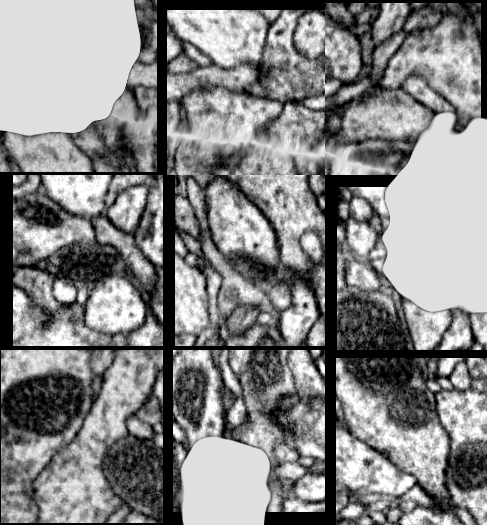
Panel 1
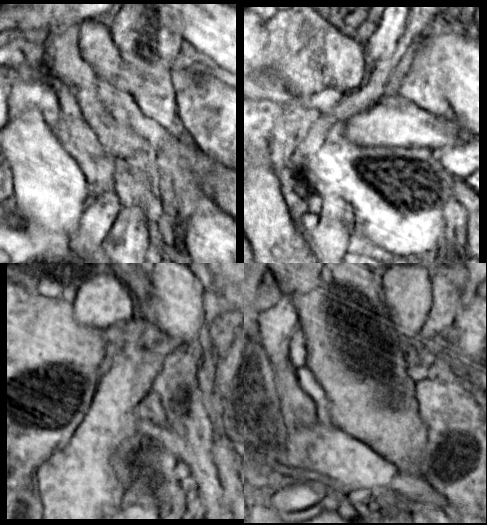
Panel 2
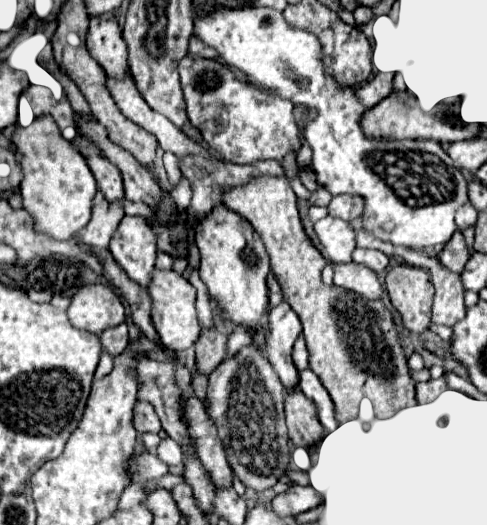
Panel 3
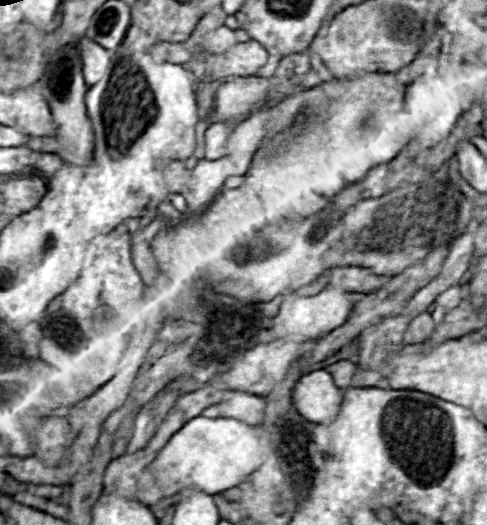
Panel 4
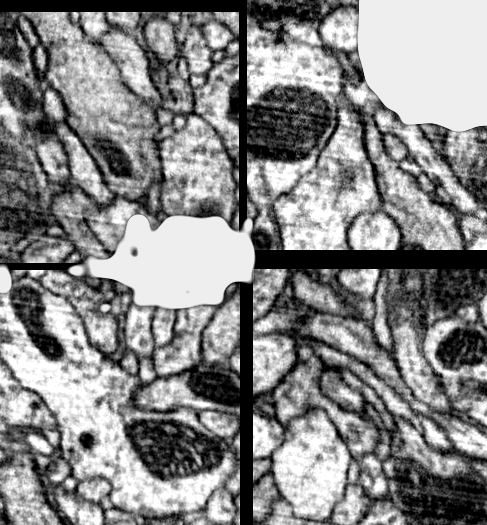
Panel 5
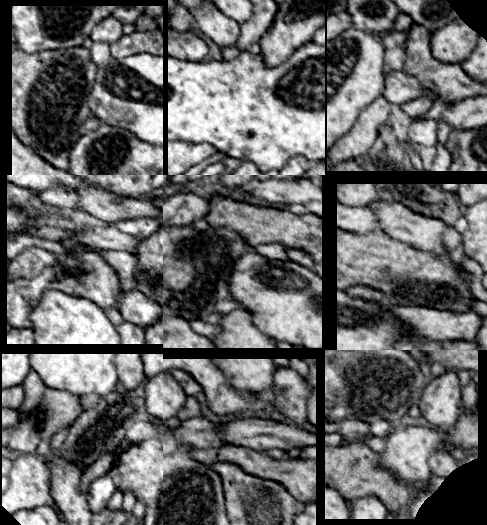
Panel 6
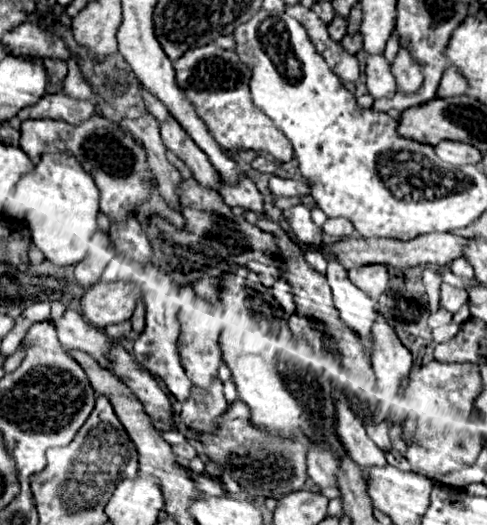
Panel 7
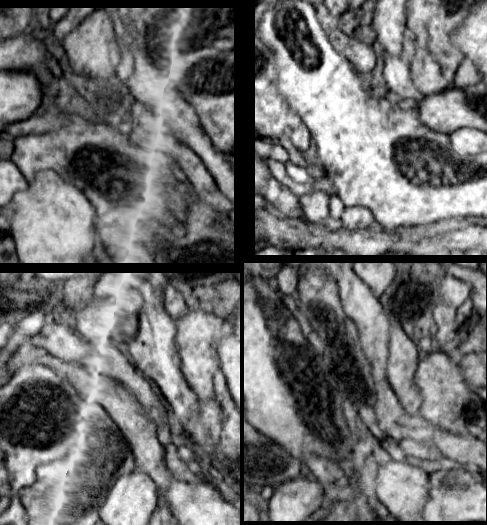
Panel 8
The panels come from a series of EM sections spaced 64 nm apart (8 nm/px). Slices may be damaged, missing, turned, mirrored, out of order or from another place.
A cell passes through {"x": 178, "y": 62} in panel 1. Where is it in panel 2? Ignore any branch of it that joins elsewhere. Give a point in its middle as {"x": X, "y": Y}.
{"x": 184, "y": 60}

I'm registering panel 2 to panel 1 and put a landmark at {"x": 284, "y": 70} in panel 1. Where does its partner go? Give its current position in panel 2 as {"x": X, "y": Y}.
{"x": 277, "y": 69}

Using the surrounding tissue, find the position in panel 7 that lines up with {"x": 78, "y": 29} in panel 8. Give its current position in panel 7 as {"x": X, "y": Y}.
{"x": 85, "y": 13}

